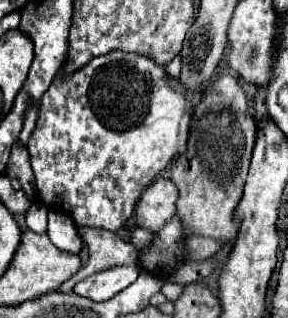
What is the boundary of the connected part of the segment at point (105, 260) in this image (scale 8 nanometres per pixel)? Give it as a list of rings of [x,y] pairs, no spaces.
[[[79,229],[79,237],[89,247],[89,261],[71,279],[54,291],[69,293],[81,279],[85,279],[97,271],[103,271],[103,269],[109,269],[115,265],[133,265],[137,261],[135,259],[137,249],[131,243],[119,239],[115,233],[101,231],[101,229]]]

